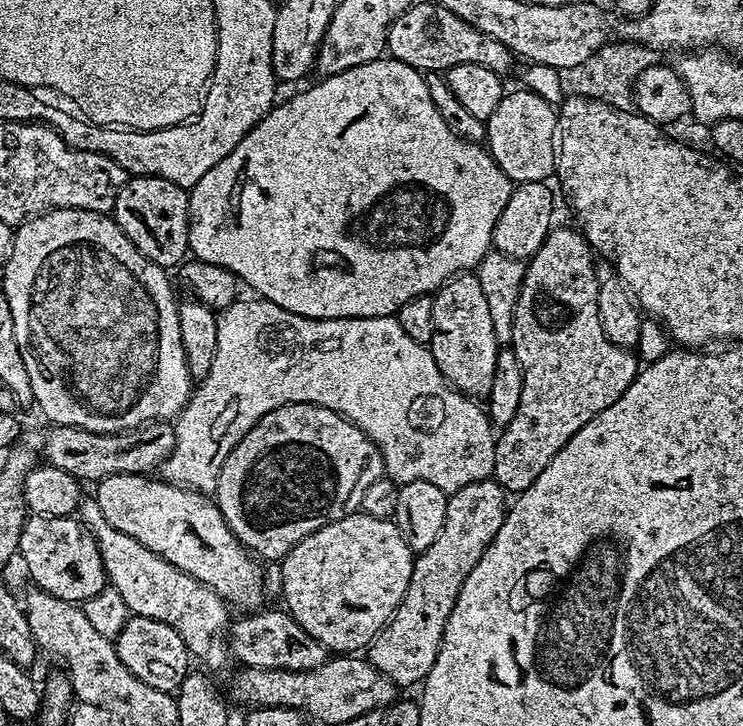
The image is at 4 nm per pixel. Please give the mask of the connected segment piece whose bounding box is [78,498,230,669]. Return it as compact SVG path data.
M95 498L81 499L78 519L95 538L102 554L107 583L120 595L131 615L154 618L154 622L166 622L174 626L174 630L182 634L182 642L186 642L189 653L195 659L197 656L205 664L205 669L224 668L230 664L226 639L230 608L217 592L198 582L198 578L178 570L178 566L166 562L166 558L154 554L154 550L142 546L138 538L130 538L130 534L114 530L114 526L102 518L102 510L98 510Z

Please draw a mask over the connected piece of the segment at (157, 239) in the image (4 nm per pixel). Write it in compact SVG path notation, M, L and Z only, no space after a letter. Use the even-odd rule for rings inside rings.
M132 176L125 179L116 195L114 219L137 250L159 268L172 270L184 255L189 255L188 192L166 178Z

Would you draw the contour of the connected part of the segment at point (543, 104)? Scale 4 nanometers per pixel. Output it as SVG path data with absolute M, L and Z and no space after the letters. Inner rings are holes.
M521 90L509 91L498 102L498 110L490 114L486 122L488 134L486 147L492 153L494 162L516 184L538 182L556 170L556 121L558 112L553 105L548 104L546 98L538 94Z

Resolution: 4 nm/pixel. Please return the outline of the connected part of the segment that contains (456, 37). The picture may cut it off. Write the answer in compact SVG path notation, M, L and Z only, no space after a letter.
M414 2L392 23L388 31L387 55L391 59L409 64L421 73L447 73L449 68L463 64L486 66L490 70L507 74L512 68L514 57L498 38L490 38L490 34L482 34L470 22L462 22L458 14L450 14L446 6L438 6L434 2L420 4Z

